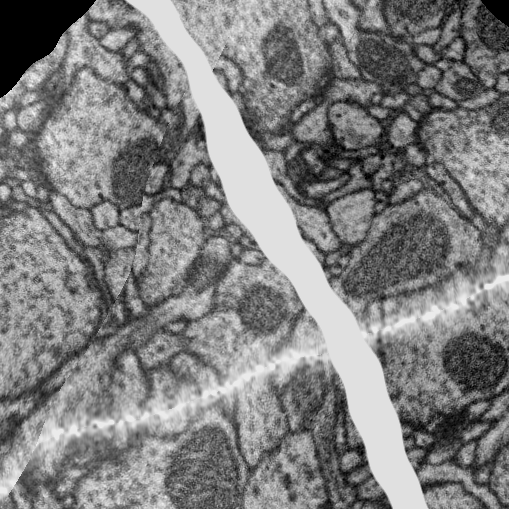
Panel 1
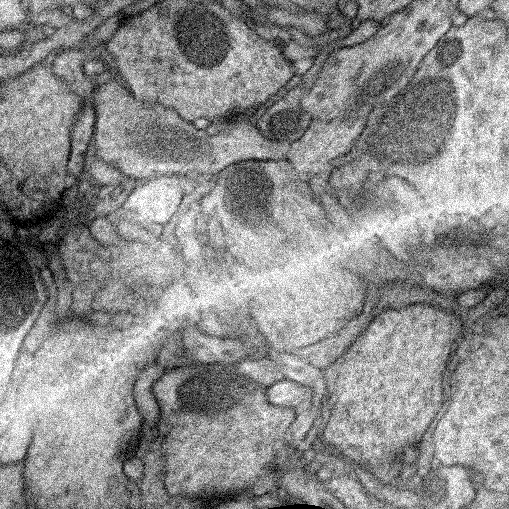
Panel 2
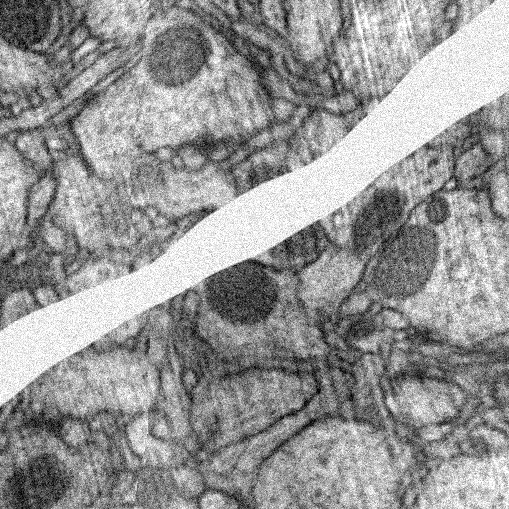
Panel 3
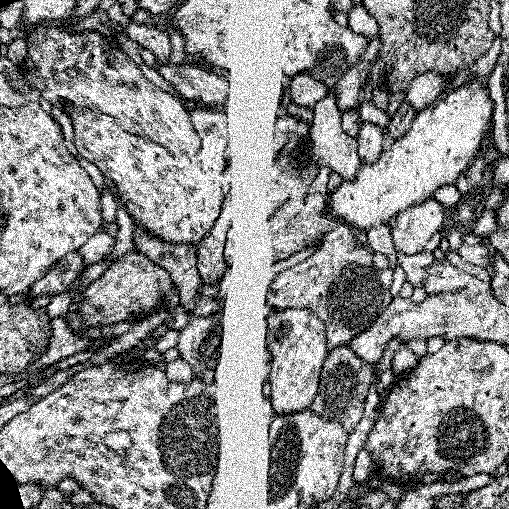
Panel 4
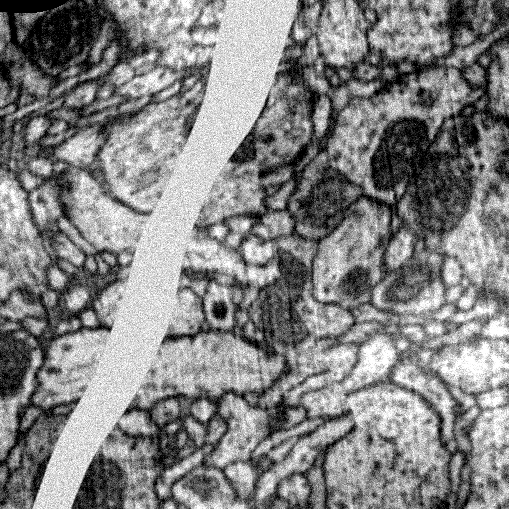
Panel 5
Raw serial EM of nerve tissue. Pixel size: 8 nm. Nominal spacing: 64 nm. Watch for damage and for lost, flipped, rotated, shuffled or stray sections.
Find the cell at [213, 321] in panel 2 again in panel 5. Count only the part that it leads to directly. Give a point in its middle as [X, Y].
[215, 433]

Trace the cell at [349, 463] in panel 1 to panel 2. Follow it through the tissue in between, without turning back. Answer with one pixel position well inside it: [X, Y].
[303, 66]

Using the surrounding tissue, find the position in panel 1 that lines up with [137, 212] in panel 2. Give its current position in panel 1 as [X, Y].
[356, 192]

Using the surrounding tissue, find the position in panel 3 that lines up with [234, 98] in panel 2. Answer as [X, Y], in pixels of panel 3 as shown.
[206, 123]

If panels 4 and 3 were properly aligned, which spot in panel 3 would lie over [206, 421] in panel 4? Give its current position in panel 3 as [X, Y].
[393, 271]

